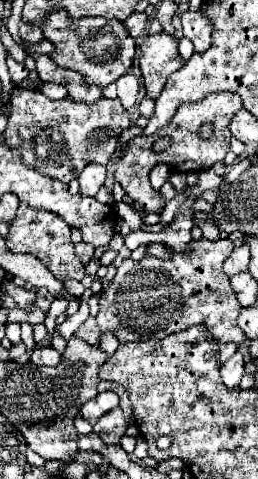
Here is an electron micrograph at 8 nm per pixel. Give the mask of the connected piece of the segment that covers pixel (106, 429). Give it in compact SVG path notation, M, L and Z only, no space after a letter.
M120 407L112 409L108 415L104 415L96 425L94 425L94 433L106 443L106 445L120 445L122 435L126 433L128 421L122 413Z

